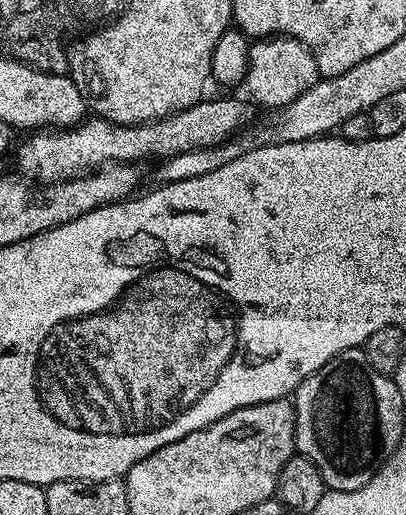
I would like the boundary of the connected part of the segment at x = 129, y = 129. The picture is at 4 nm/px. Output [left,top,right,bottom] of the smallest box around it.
[16,98,250,186]

